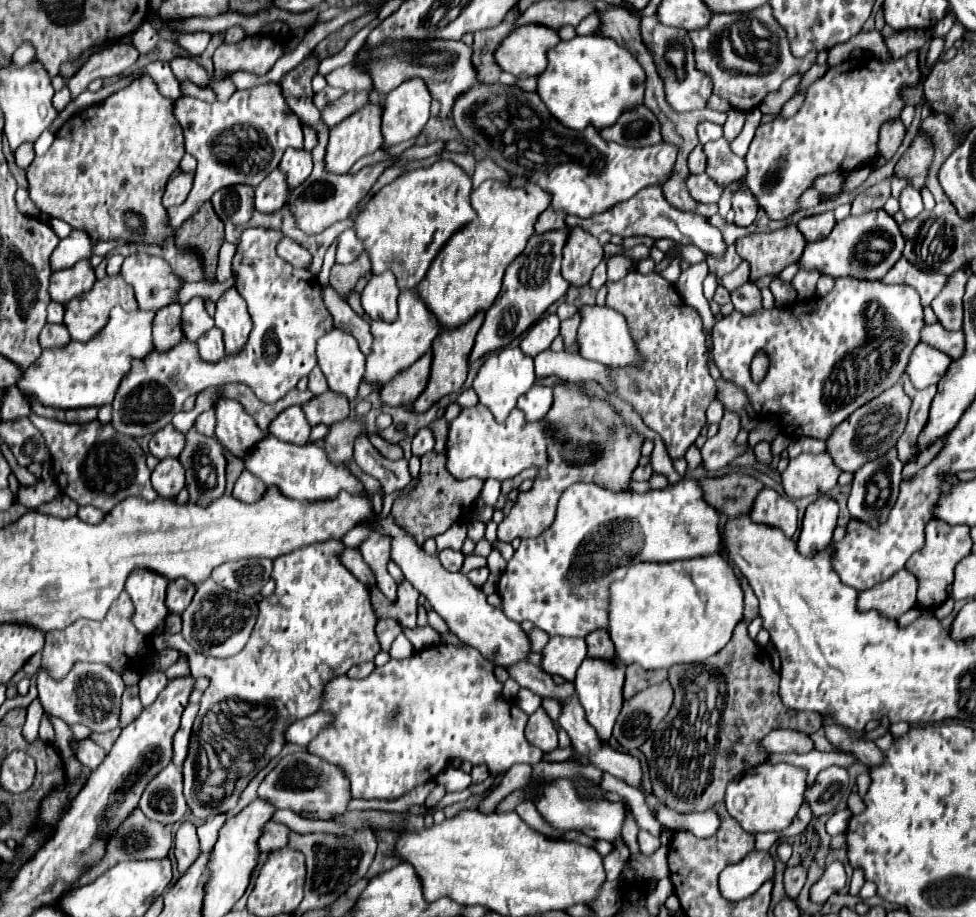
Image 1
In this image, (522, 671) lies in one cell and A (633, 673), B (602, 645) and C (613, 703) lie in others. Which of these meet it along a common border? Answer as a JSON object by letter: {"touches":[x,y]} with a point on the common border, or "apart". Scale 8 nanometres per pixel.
{"A":"apart","B":"apart","C":{"touches":[574,687]}}

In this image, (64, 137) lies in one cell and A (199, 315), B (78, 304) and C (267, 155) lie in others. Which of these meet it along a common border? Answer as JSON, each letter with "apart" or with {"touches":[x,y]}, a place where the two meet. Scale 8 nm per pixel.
{"A":"apart","B":"apart","C":{"touches":[179,125]}}

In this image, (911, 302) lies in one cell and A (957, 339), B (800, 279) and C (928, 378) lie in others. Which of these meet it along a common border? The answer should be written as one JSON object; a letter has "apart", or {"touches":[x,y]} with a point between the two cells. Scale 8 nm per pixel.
{"A":{"touches":[920,333]},"B":{"touches":[806,299]},"C":{"touches":[910,355]}}

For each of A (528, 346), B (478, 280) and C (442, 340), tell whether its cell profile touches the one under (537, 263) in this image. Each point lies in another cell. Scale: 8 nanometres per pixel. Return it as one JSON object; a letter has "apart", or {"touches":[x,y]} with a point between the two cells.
{"A":{"touches":[535,322]},"B":{"touches":[505,270]},"C":{"touches":[475,337]}}

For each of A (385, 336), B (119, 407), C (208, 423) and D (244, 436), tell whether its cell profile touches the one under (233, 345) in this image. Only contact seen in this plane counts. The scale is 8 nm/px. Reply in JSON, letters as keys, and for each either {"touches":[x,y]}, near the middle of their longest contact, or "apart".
{"A":"apart","B":{"touches":[251,321]},"C":"apart","D":"apart"}

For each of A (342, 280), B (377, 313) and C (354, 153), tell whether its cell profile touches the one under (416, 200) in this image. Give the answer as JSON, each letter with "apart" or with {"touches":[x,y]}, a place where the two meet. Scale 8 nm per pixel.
{"A":{"touches":[369,259]},"B":{"touches":[394,274]},"C":"apart"}

